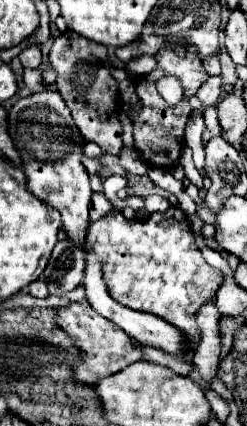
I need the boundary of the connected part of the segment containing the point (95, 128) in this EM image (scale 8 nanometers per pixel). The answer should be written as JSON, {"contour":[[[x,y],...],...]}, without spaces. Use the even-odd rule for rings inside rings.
{"contour":[[[67,32],[55,38],[51,52],[49,52],[49,62],[59,74],[57,86],[59,94],[63,96],[65,104],[71,110],[71,116],[85,140],[91,140],[99,144],[99,148],[105,154],[119,154],[119,134],[121,134],[121,124],[117,120],[117,80],[109,72],[107,64],[107,48],[91,42],[79,34]]]}

